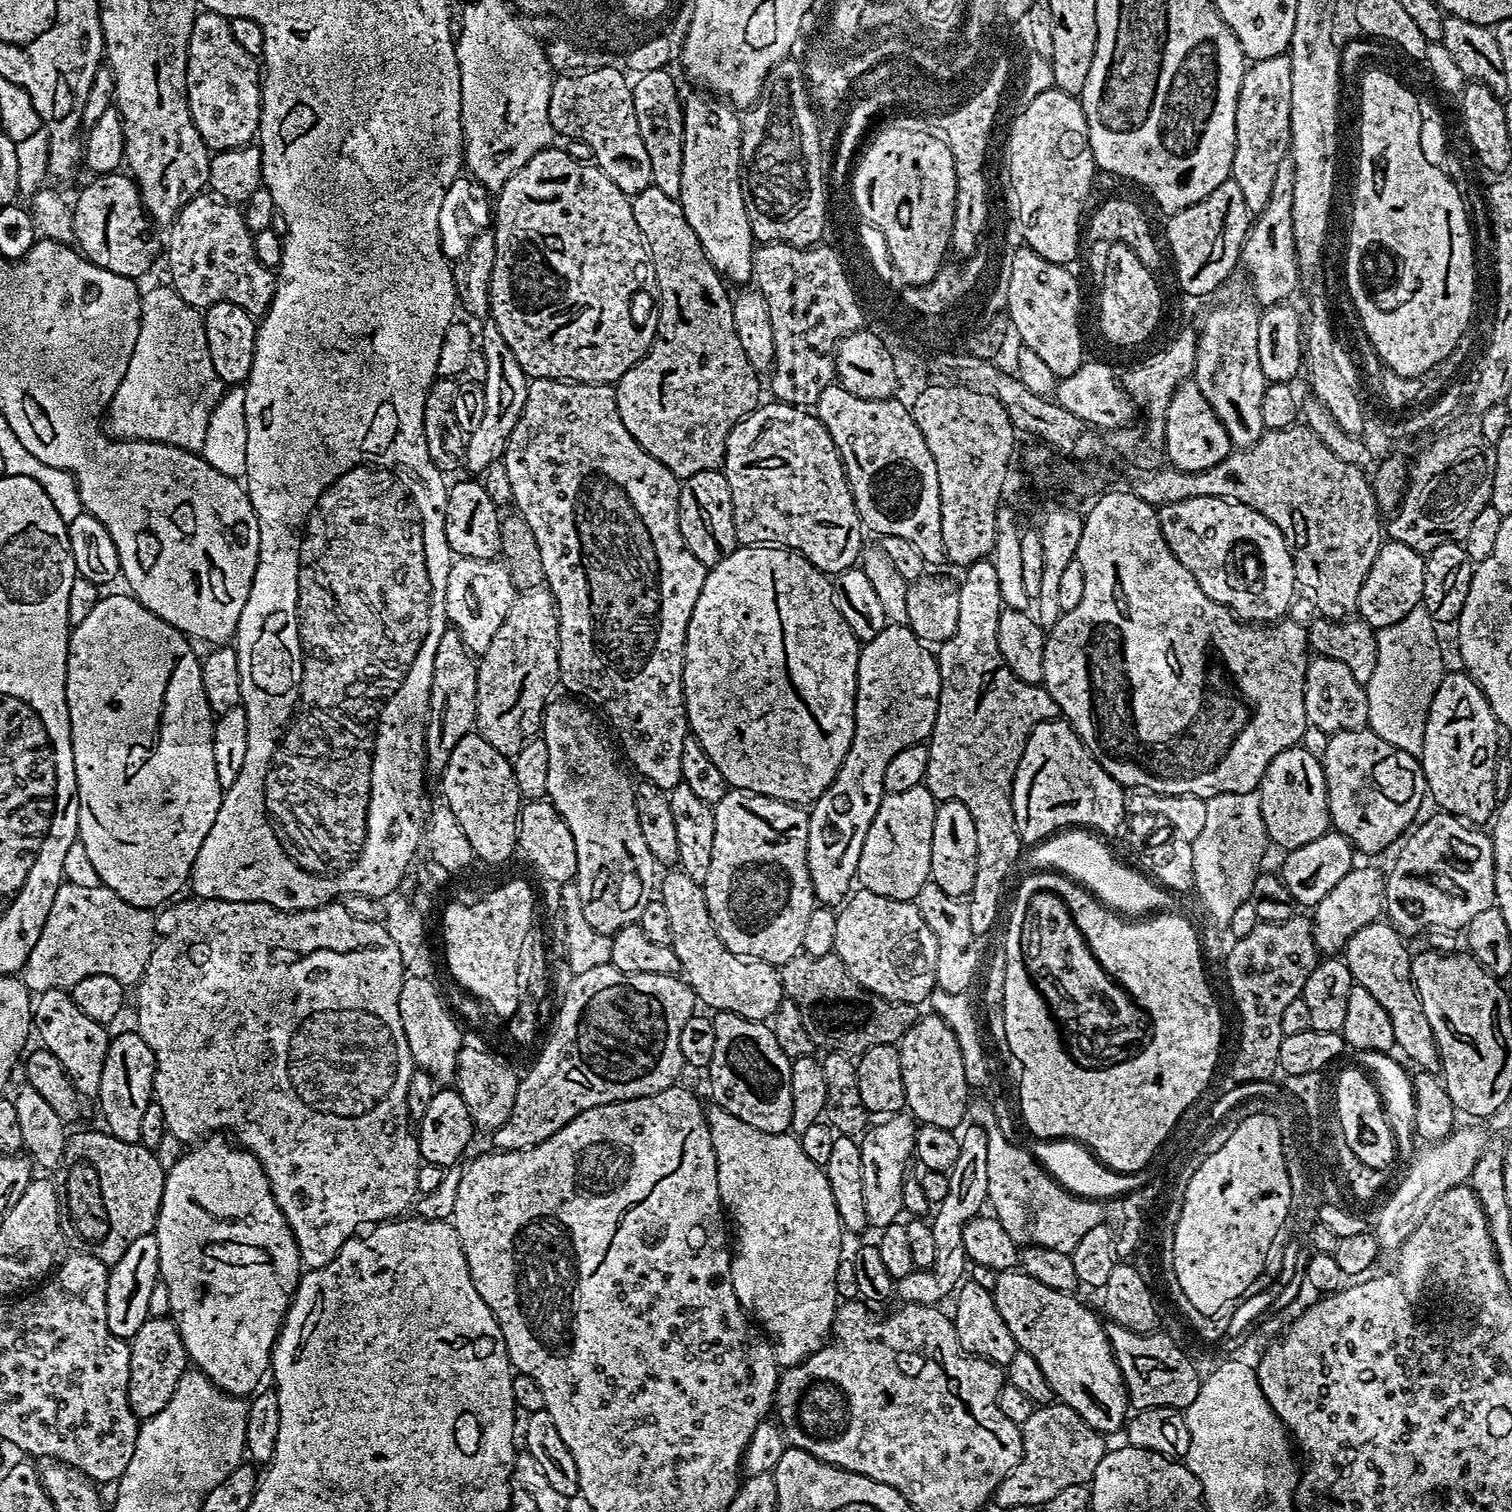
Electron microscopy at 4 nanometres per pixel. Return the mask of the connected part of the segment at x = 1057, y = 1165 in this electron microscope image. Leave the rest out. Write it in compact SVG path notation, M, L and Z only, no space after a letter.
M1072 1140L1035 1141L1030 1151L1049 1176L1063 1185L1072 1195L1084 1199L1109 1200L1115 1196L1128 1195L1152 1181L1155 1171L1151 1167L1133 1173L1119 1173L1105 1167L1084 1145Z

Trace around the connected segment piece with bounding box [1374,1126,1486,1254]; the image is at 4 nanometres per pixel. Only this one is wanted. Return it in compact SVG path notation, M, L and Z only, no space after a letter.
M1457 1127L1440 1143L1425 1147L1424 1156L1420 1156L1408 1168L1408 1173L1400 1180L1396 1193L1380 1208L1374 1220L1374 1235L1381 1253L1395 1254L1400 1251L1410 1234L1422 1222L1422 1218L1434 1206L1436 1199L1446 1190L1457 1188L1460 1184L1468 1184L1472 1178L1474 1164L1482 1158L1482 1150L1486 1147L1486 1139L1476 1128Z

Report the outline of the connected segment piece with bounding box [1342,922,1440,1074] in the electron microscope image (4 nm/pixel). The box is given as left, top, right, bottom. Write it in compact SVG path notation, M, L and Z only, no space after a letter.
M1377 922L1370 926L1362 926L1354 938L1344 947L1342 959L1344 965L1350 970L1353 981L1360 984L1366 990L1370 990L1370 995L1382 1005L1382 1010L1390 1017L1390 1026L1394 1030L1394 1042L1399 1051L1404 1051L1410 1059L1416 1063L1417 1069L1425 1072L1440 1072L1440 1051L1434 1038L1434 1030L1430 1030L1430 1021L1426 1018L1426 1010L1422 1010L1422 1002L1416 993L1416 983L1412 981L1412 957L1413 953L1408 952L1405 937L1401 936L1391 924L1387 922Z

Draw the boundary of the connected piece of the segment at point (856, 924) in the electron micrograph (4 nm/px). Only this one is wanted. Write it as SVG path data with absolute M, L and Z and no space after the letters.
M860 888L853 891L836 912L838 930L834 934L834 954L846 966L846 970L867 992L898 1004L923 1005L922 1002L936 988L938 970L938 938L934 938L930 926L911 900L882 898L870 890Z

